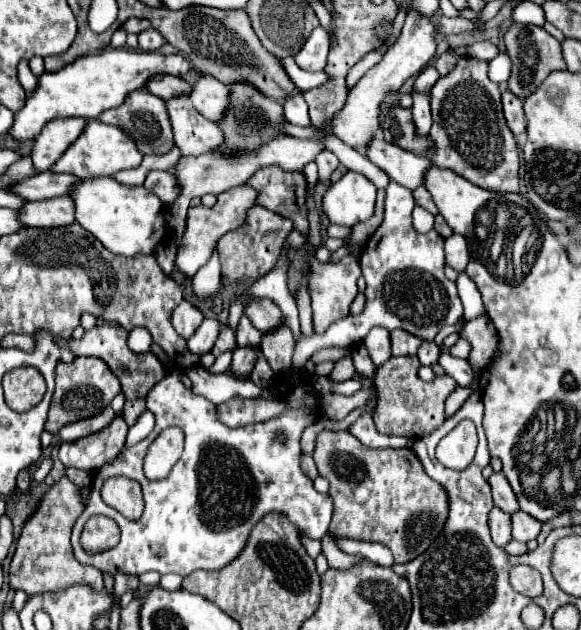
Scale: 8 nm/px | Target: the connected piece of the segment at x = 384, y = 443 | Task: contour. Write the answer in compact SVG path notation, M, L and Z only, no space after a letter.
M364 414L360 416L350 428L348 428L354 436L358 436L358 440L364 446L372 446L372 448L410 448L412 446L412 438L404 438L404 436L386 436L386 434L378 434L372 416Z

